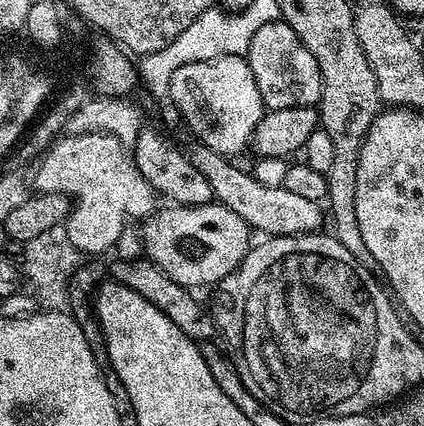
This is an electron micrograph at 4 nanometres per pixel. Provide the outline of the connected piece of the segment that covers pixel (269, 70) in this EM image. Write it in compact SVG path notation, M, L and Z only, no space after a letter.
M275 20L254 38L250 38L250 46L246 53L250 70L254 74L254 82L258 82L258 94L262 98L265 109L273 108L307 108L320 103L320 71L318 62L314 62L314 54L302 46L298 34L290 30L290 26L283 20Z

